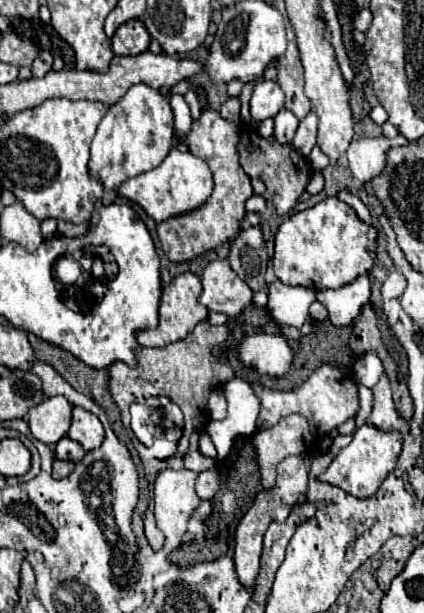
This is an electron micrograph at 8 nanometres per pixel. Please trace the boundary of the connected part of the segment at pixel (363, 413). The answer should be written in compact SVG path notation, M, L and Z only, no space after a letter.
M359 386L359 402L361 402L361 410L359 410L357 418L355 418L357 428L361 428L361 426L367 422L369 414L371 414L371 406L373 406L373 394L371 394L371 390L369 390L369 388Z

